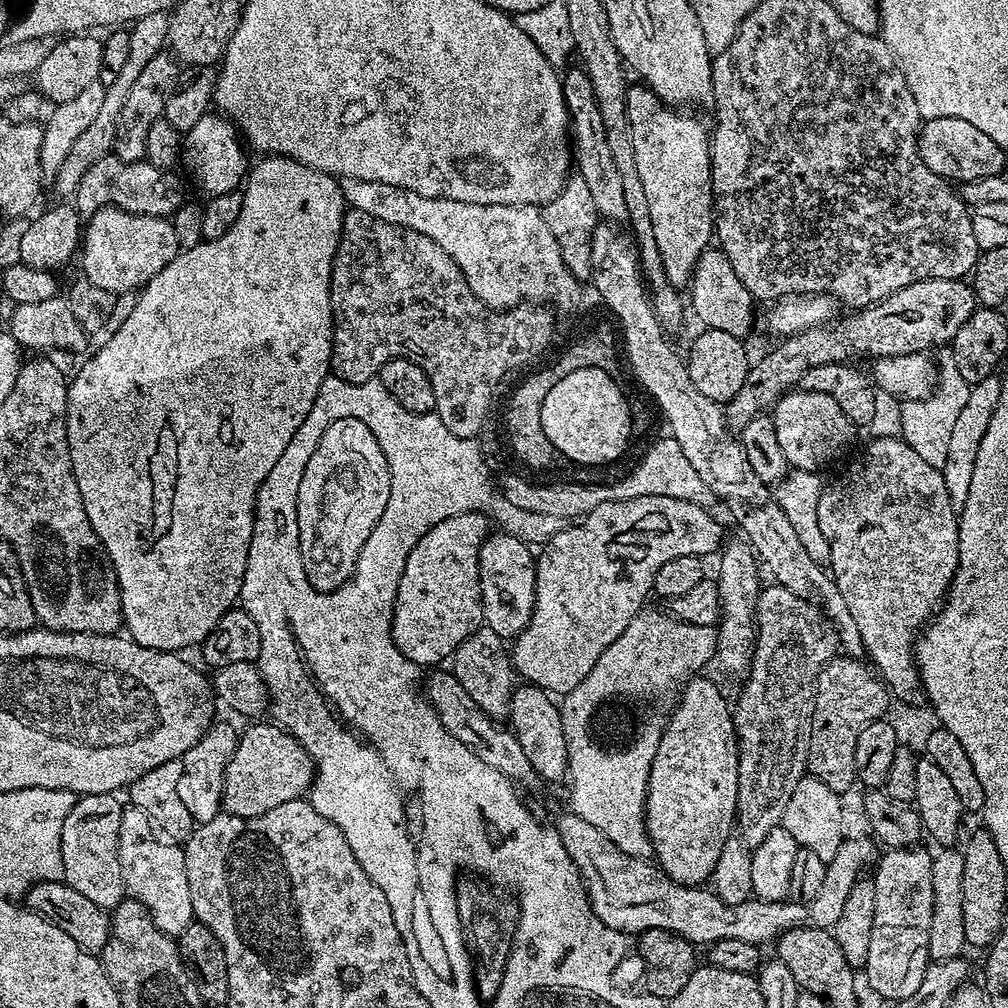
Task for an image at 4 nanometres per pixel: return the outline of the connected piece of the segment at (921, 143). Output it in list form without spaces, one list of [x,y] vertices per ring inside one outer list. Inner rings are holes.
[[[934,118],[924,120],[917,136],[918,154],[934,174],[943,176],[949,182],[969,184],[978,178],[998,176],[1005,171],[1004,156],[1006,149],[998,146],[987,134],[982,134],[970,122],[962,118]],[[956,180],[956,181],[955,181]]]

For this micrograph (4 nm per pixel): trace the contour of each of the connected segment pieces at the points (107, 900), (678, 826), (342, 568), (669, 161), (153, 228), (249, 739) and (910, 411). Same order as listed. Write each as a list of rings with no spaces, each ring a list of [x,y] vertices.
[[[111,792],[81,795],[62,825],[62,870],[64,883],[90,898],[94,906],[115,910],[126,899],[122,862],[118,862],[118,829],[125,805]]]
[[[696,674],[683,688],[684,693],[681,694],[672,717],[663,725],[658,750],[650,766],[644,825],[648,831],[648,840],[652,843],[651,855],[658,867],[675,884],[700,886],[711,881],[714,866],[718,866],[718,858],[722,854],[722,846],[726,846],[726,842],[734,834],[740,745],[736,742],[736,723],[732,721],[730,700],[720,693],[719,686],[714,681],[707,680],[704,674]]]
[[[342,418],[336,420],[318,438],[318,446],[314,446],[314,454],[310,454],[310,462],[302,470],[302,482],[298,482],[298,498],[296,499],[296,513],[298,514],[298,542],[300,543],[300,557],[302,566],[306,570],[306,578],[313,584],[319,592],[335,592],[342,587],[352,576],[354,566],[360,557],[362,546],[366,546],[366,538],[370,538],[370,530],[378,526],[378,518],[386,510],[386,502],[390,502],[390,486],[392,485],[392,475],[390,466],[386,462],[386,454],[382,454],[382,446],[378,446],[378,438],[366,426],[366,422],[358,422],[358,418]]]
[[[647,86],[629,87],[628,89],[628,121],[630,122],[630,134],[634,134],[634,162],[638,166],[638,179],[646,193],[650,205],[650,223],[654,225],[654,239],[658,242],[658,251],[662,254],[662,266],[666,268],[666,278],[670,278],[673,287],[684,290],[692,283],[692,274],[696,271],[696,264],[700,255],[708,251],[714,240],[714,213],[712,210],[712,150],[710,147],[710,132],[700,120],[695,120],[695,115],[685,114],[669,105],[663,104]]]
[[[105,206],[87,217],[82,232],[82,247],[78,264],[84,267],[83,279],[117,294],[136,292],[144,287],[162,266],[166,266],[182,251],[171,219],[163,216],[134,214],[115,206]]]
[[[252,722],[248,729],[239,733],[234,758],[226,766],[224,779],[223,811],[238,818],[254,818],[258,814],[266,814],[266,810],[274,810],[274,806],[282,806],[282,802],[298,800],[309,795],[312,781],[316,778],[316,763],[298,740],[295,740],[285,728],[275,722]]]
[[[941,351],[939,356],[935,388],[923,400],[904,400],[900,405],[900,436],[914,450],[914,454],[919,454],[924,461],[930,462],[930,466],[938,469],[946,462],[954,421],[958,419],[962,406],[966,406],[966,398],[970,398],[970,385],[962,374],[958,374],[951,351]]]

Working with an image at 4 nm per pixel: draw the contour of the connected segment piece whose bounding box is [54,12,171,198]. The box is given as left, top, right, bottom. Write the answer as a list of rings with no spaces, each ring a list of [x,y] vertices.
[[[168,12],[146,14],[146,18],[138,18],[127,29],[130,34],[130,55],[126,57],[126,63],[122,65],[118,78],[114,78],[114,82],[110,82],[105,87],[102,106],[98,110],[94,122],[90,122],[90,126],[86,126],[86,130],[82,130],[81,136],[74,141],[74,146],[70,146],[70,154],[66,154],[66,162],[62,162],[62,166],[56,171],[54,183],[56,183],[56,192],[60,195],[57,197],[75,197],[78,182],[82,182],[86,170],[90,170],[90,166],[94,166],[94,162],[98,162],[98,158],[106,158],[110,155],[114,146],[114,130],[118,130],[118,114],[122,114],[122,106],[126,102],[126,97],[130,95],[130,90],[134,87],[138,74],[150,63],[150,58],[154,58],[154,54],[165,51],[170,20]]]

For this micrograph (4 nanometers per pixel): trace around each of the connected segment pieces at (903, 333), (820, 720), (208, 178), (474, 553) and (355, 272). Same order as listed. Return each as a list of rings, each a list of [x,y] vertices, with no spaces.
[[[926,278],[918,282],[910,282],[910,286],[902,286],[902,290],[882,298],[877,304],[872,304],[868,308],[849,311],[847,313],[849,316],[842,317],[841,315],[827,324],[810,326],[798,334],[781,339],[780,345],[769,356],[762,357],[757,364],[755,361],[749,367],[746,382],[742,382],[738,394],[734,394],[734,398],[723,405],[724,423],[733,430],[739,430],[756,416],[763,416],[769,410],[775,409],[785,392],[795,385],[792,383],[795,380],[796,383],[803,381],[804,375],[811,368],[817,368],[823,364],[852,362],[855,361],[855,356],[872,356],[871,358],[905,356],[915,352],[928,354],[933,351],[931,348],[943,349],[951,345],[954,334],[962,330],[962,322],[966,322],[966,318],[970,318],[970,314],[974,314],[977,307],[976,295],[967,279]]]
[[[847,654],[832,659],[818,674],[816,708],[812,711],[812,729],[808,739],[807,771],[826,782],[830,790],[847,794],[852,784],[857,783],[854,746],[858,746],[858,734],[862,734],[867,724],[887,713],[884,711],[888,708],[888,700],[890,693],[884,681],[863,659]]]
[[[223,114],[203,116],[198,126],[190,126],[190,130],[182,136],[180,146],[182,168],[184,164],[189,178],[196,183],[198,191],[204,192],[205,197],[237,191],[245,183],[248,175],[250,159],[248,160],[247,155],[249,156],[249,153],[242,143],[236,125]]]
[[[463,512],[457,516],[446,518],[438,522],[431,530],[410,550],[410,558],[406,558],[406,570],[402,570],[402,582],[398,582],[398,594],[394,602],[392,615],[392,637],[410,658],[410,662],[427,666],[440,664],[451,657],[452,651],[458,647],[470,634],[477,632],[483,625],[482,602],[480,601],[480,579],[478,578],[478,558],[480,548],[490,535],[490,520],[482,512]]]
[[[348,208],[344,214],[340,241],[336,247],[334,262],[332,263],[330,302],[332,303],[331,375],[342,378],[351,384],[361,384],[373,379],[379,373],[380,367],[388,360],[406,358],[410,362],[422,366],[422,370],[426,370],[426,378],[430,378],[430,386],[434,386],[435,413],[438,418],[442,418],[442,426],[446,426],[446,430],[450,430],[450,434],[458,434],[458,438],[466,438],[467,440],[479,437],[479,432],[483,430],[484,423],[488,420],[488,411],[492,408],[492,395],[495,394],[496,387],[503,382],[504,375],[511,368],[520,368],[527,360],[532,360],[535,356],[542,355],[547,350],[548,343],[552,340],[553,313],[551,311],[548,313],[544,309],[547,307],[541,306],[536,302],[525,302],[516,305],[514,308],[505,308],[503,310],[487,308],[476,297],[474,290],[470,290],[470,286],[466,282],[462,270],[458,270],[454,258],[450,258],[450,254],[446,254],[442,250],[442,246],[438,246],[438,242],[426,238],[426,234],[420,234],[418,231],[384,222],[380,218],[374,218],[374,214],[366,214],[357,208]]]

